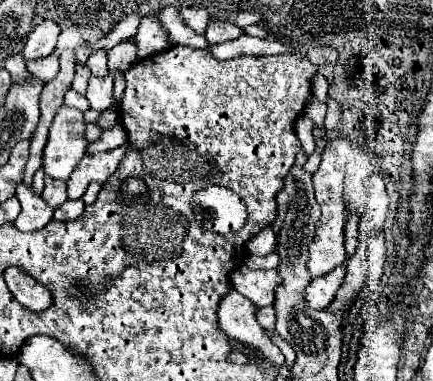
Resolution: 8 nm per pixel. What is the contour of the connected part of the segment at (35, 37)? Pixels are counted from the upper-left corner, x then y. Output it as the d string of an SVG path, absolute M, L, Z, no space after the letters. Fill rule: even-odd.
M41 21L27 39L27 45L23 49L25 59L39 59L49 55L55 49L57 35L59 35L59 25L55 21Z

